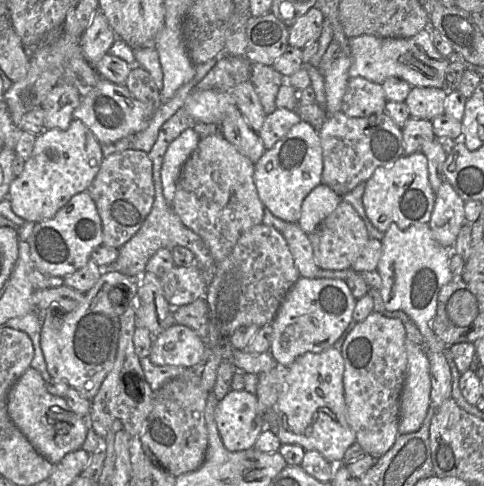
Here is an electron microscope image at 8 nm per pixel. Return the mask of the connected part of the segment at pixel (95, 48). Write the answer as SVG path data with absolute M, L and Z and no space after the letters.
M97 11L80 38L80 47L85 59L93 66L101 60L116 40L107 17Z

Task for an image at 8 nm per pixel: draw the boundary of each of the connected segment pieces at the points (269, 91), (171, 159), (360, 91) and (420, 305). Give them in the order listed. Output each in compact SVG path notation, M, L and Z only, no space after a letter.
M251 63L251 79L265 114L268 116L277 109L276 98L285 78L281 73L260 63Z
M188 128L172 141L166 150L161 167L161 181L163 195L170 205L172 205L175 196L182 168L197 148L200 140L201 138L197 132L192 128Z
M356 77L349 79L342 98L341 112L353 118L369 117L385 112L386 103L381 84Z
M391 224L381 243L382 253L377 271L382 280L379 291L385 309L404 312L423 335L426 351L443 353L446 344L434 334L430 324L436 315L439 291L453 278L449 269L451 249L436 240L429 224L415 224L406 230Z

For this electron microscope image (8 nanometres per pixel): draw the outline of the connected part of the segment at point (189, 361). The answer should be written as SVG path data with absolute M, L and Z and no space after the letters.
M174 324L154 336L148 357L157 366L198 367L205 361L205 343L191 328Z

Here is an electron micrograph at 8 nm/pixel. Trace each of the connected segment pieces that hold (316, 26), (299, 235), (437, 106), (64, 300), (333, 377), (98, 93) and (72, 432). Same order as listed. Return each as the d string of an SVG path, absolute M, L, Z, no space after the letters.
M313 7L296 22L288 27L288 44L291 47L303 49L306 45L318 41L322 32L324 16Z
M287 223L281 234L287 242L300 277L316 278L319 268L314 261L312 244L308 235L297 223Z
M412 87L405 100L410 117L432 121L445 114L447 95L444 88Z
M63 284L60 287L35 290L33 303L37 310L64 309L71 311L79 306L85 294Z
M330 347L320 353L307 352L299 356L285 371L285 386L277 404L279 414L277 436L282 444L299 445L305 451L317 451L329 462L342 464L347 449L356 443L356 436L347 421L344 371L345 363L340 350Z
M104 78L88 95L81 98L73 118L82 121L101 145L112 144L128 135L144 130L153 116L151 108L135 99L124 85L114 84Z
M32 366L10 388L7 412L34 449L53 465L60 462L66 454L82 448L89 430L88 418L82 418L73 412L64 397L50 394L41 374Z

